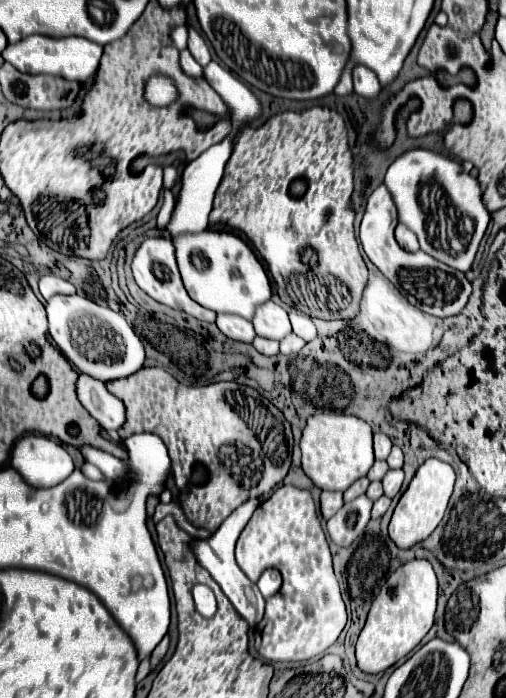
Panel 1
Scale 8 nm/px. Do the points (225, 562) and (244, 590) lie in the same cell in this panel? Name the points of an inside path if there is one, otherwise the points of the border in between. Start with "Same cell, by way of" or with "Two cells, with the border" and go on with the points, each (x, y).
Same cell, by way of (231, 579)

